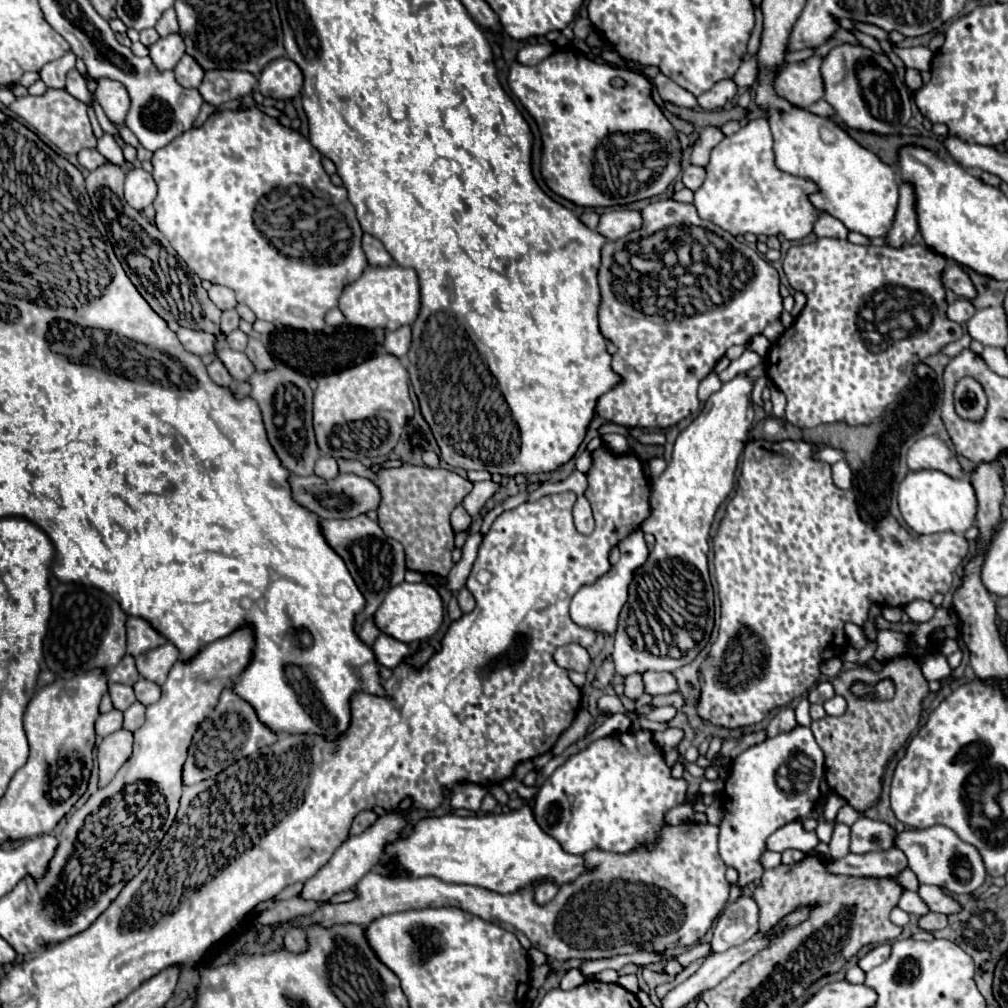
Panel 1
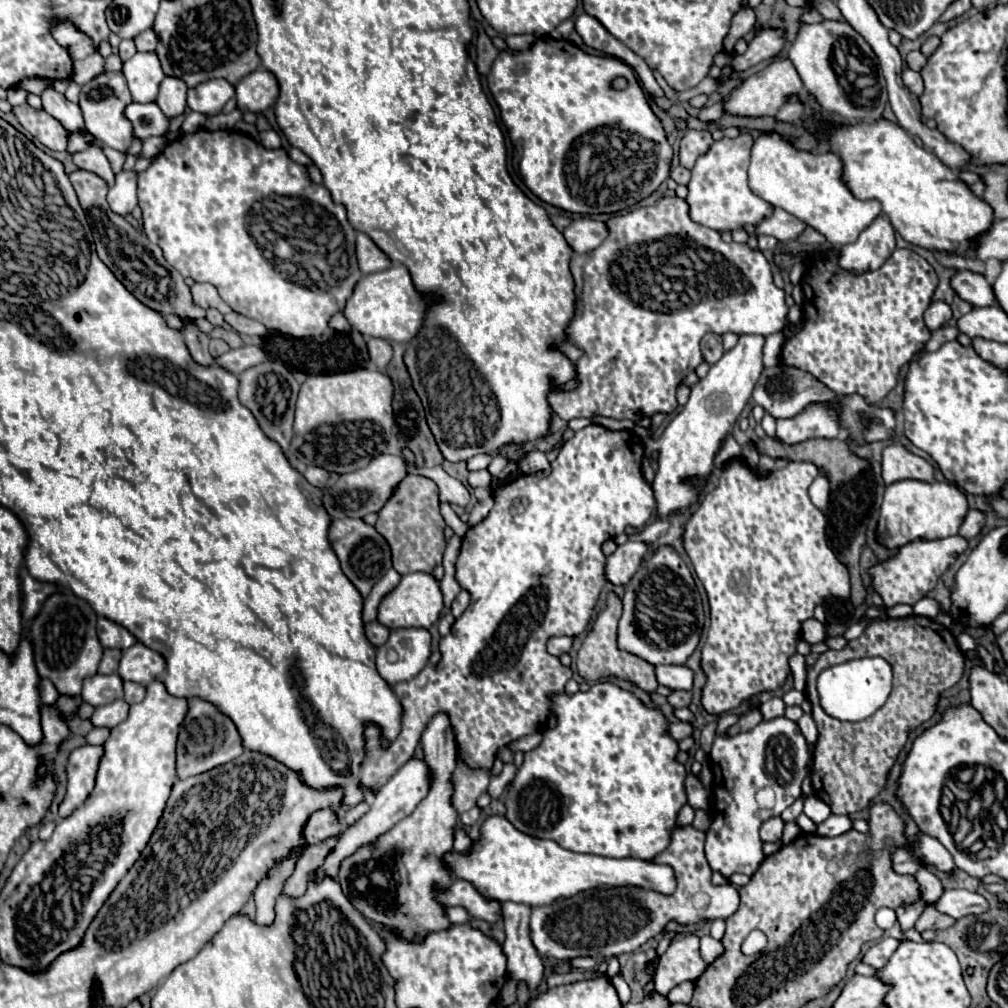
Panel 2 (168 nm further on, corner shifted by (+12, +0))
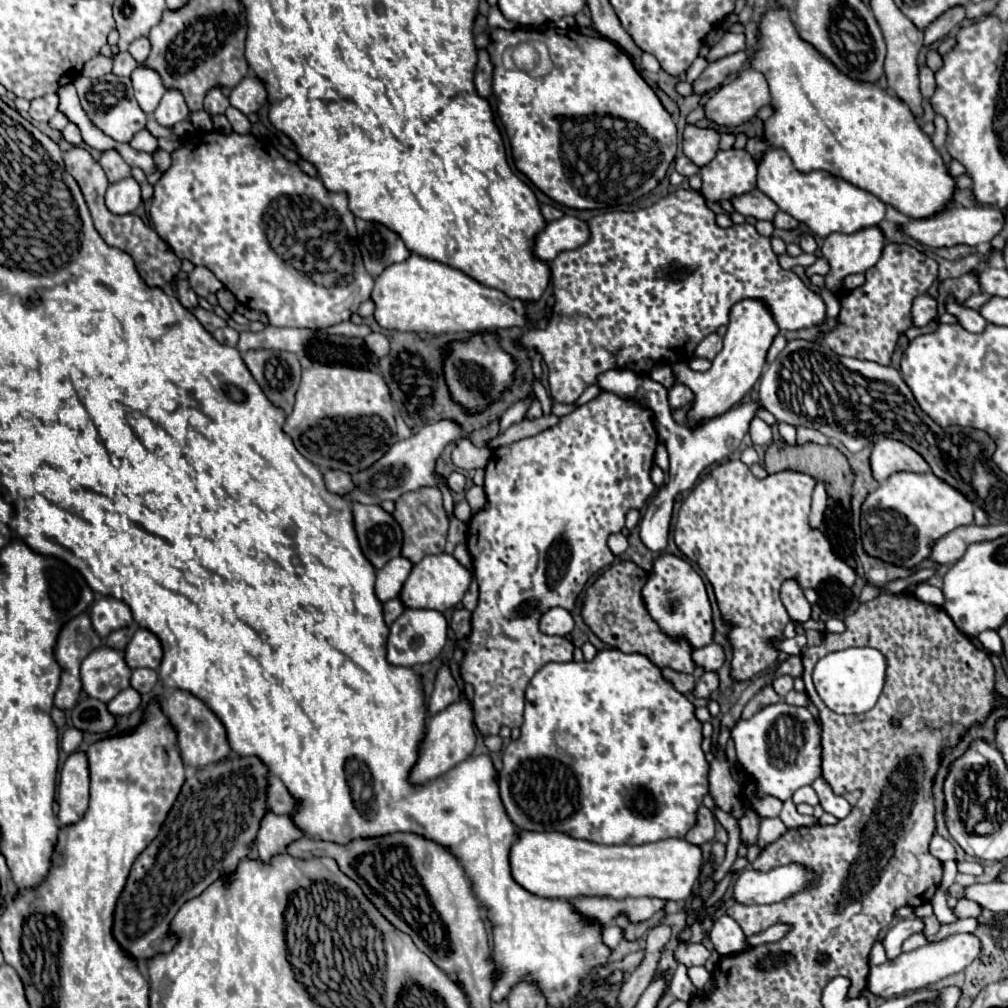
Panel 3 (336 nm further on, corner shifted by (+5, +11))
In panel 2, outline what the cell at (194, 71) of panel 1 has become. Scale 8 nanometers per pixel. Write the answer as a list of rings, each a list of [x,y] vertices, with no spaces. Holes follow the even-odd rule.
[[[165,76],[159,88],[157,102],[169,118],[175,118],[185,112],[187,106],[185,94],[187,94],[187,84],[183,80],[177,80],[175,76]]]

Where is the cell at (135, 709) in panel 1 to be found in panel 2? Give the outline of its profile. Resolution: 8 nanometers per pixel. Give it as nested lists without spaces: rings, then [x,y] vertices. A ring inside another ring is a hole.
[[[93,728],[89,734],[87,734],[87,742],[89,744],[103,744],[107,738],[109,738],[109,728]]]

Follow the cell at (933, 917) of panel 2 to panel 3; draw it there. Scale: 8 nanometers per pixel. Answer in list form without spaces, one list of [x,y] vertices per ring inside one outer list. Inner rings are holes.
[[[960,899],[958,907],[954,909],[954,913],[962,919],[962,917],[978,917],[982,913],[982,907],[976,905],[976,901],[968,901],[968,899]]]

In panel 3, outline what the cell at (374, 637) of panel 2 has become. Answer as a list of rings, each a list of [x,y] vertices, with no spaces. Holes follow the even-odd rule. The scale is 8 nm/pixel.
[[[396,597],[396,599],[390,599],[384,603],[384,619],[388,625],[392,625],[392,621],[404,611],[404,603]]]

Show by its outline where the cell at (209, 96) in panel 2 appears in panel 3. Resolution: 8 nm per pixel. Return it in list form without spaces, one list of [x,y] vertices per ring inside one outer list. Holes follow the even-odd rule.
[[[216,87],[212,89],[206,97],[204,97],[204,111],[210,115],[210,117],[216,117],[216,115],[222,115],[226,109],[228,109],[228,99],[222,95],[222,91]]]

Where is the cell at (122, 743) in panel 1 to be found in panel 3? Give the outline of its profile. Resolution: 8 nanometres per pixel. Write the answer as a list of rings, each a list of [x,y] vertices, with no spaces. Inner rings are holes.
[[[72,753],[62,767],[58,787],[58,821],[60,825],[74,825],[88,809],[88,761],[84,753]]]

